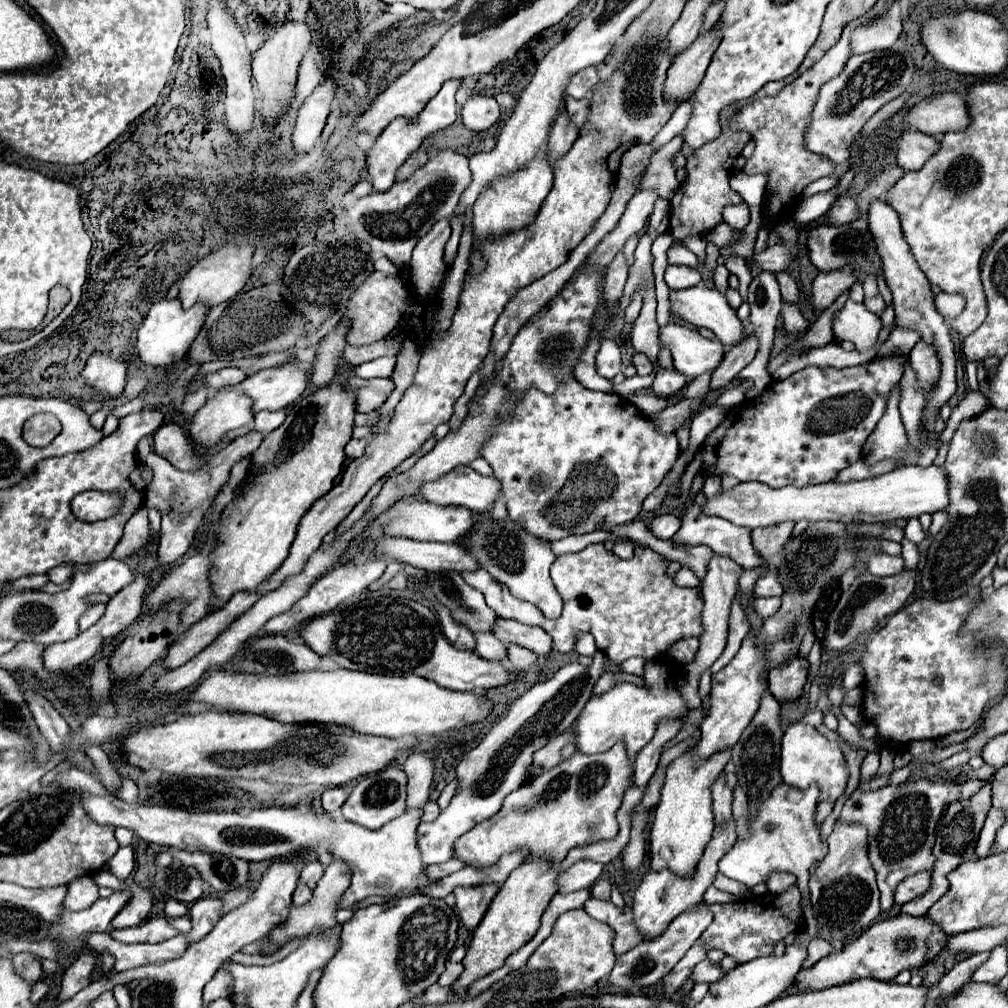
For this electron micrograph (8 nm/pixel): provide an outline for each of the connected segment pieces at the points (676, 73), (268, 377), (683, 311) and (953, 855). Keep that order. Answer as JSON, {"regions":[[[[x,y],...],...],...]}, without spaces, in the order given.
{"regions":[[[[714,26],[704,36],[694,40],[694,44],[674,60],[664,82],[664,98],[678,104],[686,102],[692,92],[700,86],[706,68],[720,44],[720,30]]],[[[292,362],[284,368],[258,370],[232,388],[252,400],[252,412],[260,412],[286,408],[304,392],[306,384],[308,372],[302,372],[302,368],[298,368],[298,362]]],[[[702,284],[694,286],[694,288],[688,288],[688,290],[682,290],[682,292],[670,292],[670,312],[672,312],[672,316],[680,316],[694,326],[710,328],[716,334],[716,338],[722,344],[726,344],[728,348],[740,344],[748,336],[742,320],[736,316],[736,310],[728,304],[726,296],[720,294],[718,290],[704,288]]],[[[988,778],[984,782],[984,786],[974,794],[970,796],[968,800],[956,800],[950,804],[950,808],[946,808],[946,812],[942,814],[942,820],[940,820],[940,826],[938,826],[938,832],[936,832],[936,844],[932,848],[932,854],[936,858],[934,862],[934,868],[932,868],[932,886],[926,894],[920,894],[916,896],[914,900],[906,902],[902,906],[900,912],[906,912],[910,916],[924,916],[930,906],[942,896],[946,894],[948,890],[948,874],[958,868],[960,864],[964,864],[966,860],[970,860],[974,856],[974,850],[976,850],[976,842],[978,842],[978,834],[982,830],[982,824],[986,820],[986,814],[988,810],[992,808],[992,802],[990,802],[990,790],[992,790],[992,778]]]]}

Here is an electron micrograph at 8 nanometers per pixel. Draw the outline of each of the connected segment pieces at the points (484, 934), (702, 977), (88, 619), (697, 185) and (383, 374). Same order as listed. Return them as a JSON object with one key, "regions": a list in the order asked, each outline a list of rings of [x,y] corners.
{"regions":[[[[534,860],[532,864],[522,864],[508,876],[506,884],[502,884],[500,892],[494,896],[492,904],[488,906],[486,916],[482,918],[482,922],[474,930],[472,942],[468,946],[464,960],[462,960],[464,972],[450,986],[454,996],[458,996],[460,1000],[466,998],[468,996],[466,990],[472,982],[490,974],[492,970],[502,968],[510,954],[514,954],[528,940],[532,940],[532,936],[536,934],[536,930],[540,926],[540,918],[542,918],[548,902],[556,894],[556,878],[558,878],[556,866],[542,864],[542,860]]],[[[702,960],[702,964],[696,964],[692,968],[692,972],[690,972],[690,980],[692,982],[708,982],[708,984],[712,984],[722,976],[724,976],[722,968],[718,964],[708,962],[708,960]]],[[[98,603],[93,605],[79,620],[79,630],[83,632],[94,625],[104,614],[106,604]]],[[[732,104],[730,110],[724,110],[722,112],[722,118],[724,118],[722,134],[716,140],[694,150],[692,156],[688,156],[688,164],[686,164],[688,178],[680,184],[680,188],[676,190],[676,194],[670,200],[670,204],[672,204],[670,236],[674,238],[674,244],[682,244],[682,240],[688,236],[704,234],[704,232],[712,230],[714,226],[718,226],[722,222],[722,208],[724,206],[742,202],[740,194],[736,194],[728,184],[730,174],[734,170],[734,160],[740,156],[744,144],[752,138],[744,130],[730,128],[730,116],[732,116],[732,112],[736,112],[740,108],[742,108],[740,104]]],[[[384,356],[384,358],[376,358],[376,360],[354,366],[354,372],[356,372],[356,376],[366,378],[366,380],[370,380],[370,378],[390,378],[394,366],[396,366],[396,358]]]]}

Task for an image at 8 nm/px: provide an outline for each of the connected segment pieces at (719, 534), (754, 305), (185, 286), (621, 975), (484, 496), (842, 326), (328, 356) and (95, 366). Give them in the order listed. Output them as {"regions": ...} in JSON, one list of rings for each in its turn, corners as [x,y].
{"regions":[[[[699,493],[693,500],[690,508],[686,508],[686,512],[682,516],[682,528],[678,530],[678,536],[674,536],[674,544],[682,544],[682,546],[706,544],[716,554],[724,554],[724,556],[732,558],[736,564],[740,564],[744,568],[758,568],[758,566],[762,566],[766,560],[758,558],[758,552],[754,552],[754,546],[750,544],[750,530],[748,528],[738,528],[736,524],[730,524],[728,520],[722,520],[720,517],[708,516],[708,514],[701,511],[705,502],[704,494]]],[[[762,272],[760,276],[752,278],[750,288],[748,288],[748,304],[750,304],[750,322],[754,326],[754,336],[758,340],[758,352],[756,352],[756,358],[752,360],[752,364],[748,364],[740,372],[740,378],[752,380],[754,384],[762,384],[762,390],[764,390],[772,382],[772,376],[766,372],[766,364],[768,364],[768,358],[770,358],[770,352],[772,352],[772,346],[774,346],[776,324],[778,324],[778,316],[780,316],[780,308],[782,308],[778,282],[776,282],[776,276],[772,272]]],[[[242,244],[242,246],[222,246],[222,248],[214,250],[212,254],[208,254],[206,258],[202,258],[196,266],[190,268],[190,272],[180,282],[178,300],[182,302],[182,308],[192,308],[196,302],[212,308],[216,304],[230,300],[232,296],[236,296],[244,288],[246,280],[250,278],[252,268],[254,268],[252,254],[254,254],[254,246]]],[[[698,910],[698,912],[692,912],[692,914],[684,912],[684,914],[676,916],[676,920],[670,922],[670,926],[664,930],[664,934],[660,934],[654,940],[644,940],[642,944],[638,944],[630,952],[620,954],[612,974],[608,976],[608,984],[616,986],[616,988],[620,988],[628,994],[636,994],[640,988],[656,984],[684,958],[684,954],[700,938],[700,934],[706,930],[706,926],[710,922],[712,922],[712,916],[710,916],[708,910]]],[[[458,466],[446,476],[424,484],[420,494],[438,506],[464,506],[472,512],[488,512],[502,494],[502,486],[494,476],[482,476],[470,466]]],[[[852,300],[840,310],[834,320],[834,336],[840,340],[850,340],[858,352],[866,352],[878,344],[878,334],[882,322],[876,314],[868,312],[864,304],[856,304]]],[[[346,318],[328,336],[322,338],[322,342],[316,350],[316,358],[312,362],[312,370],[310,370],[310,382],[316,388],[324,388],[324,386],[332,384],[338,360],[344,352],[344,346],[348,344],[346,342],[348,332],[350,332],[350,320]]],[[[96,352],[88,358],[80,378],[98,392],[104,392],[108,396],[120,396],[126,386],[126,364]]]]}

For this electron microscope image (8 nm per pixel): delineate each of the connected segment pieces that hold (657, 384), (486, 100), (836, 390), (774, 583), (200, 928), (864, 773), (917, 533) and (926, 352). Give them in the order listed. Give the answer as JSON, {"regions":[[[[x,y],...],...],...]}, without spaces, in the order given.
{"regions":[[[[658,368],[652,390],[658,396],[672,396],[672,394],[678,394],[684,386],[686,386],[686,376],[682,376],[678,370]]],[[[470,96],[462,108],[464,126],[474,132],[492,128],[500,116],[502,116],[502,110],[498,102],[492,100],[492,96]]],[[[890,356],[890,358],[882,358],[882,360],[874,360],[870,362],[868,366],[860,364],[860,366],[850,366],[850,368],[804,368],[792,376],[788,376],[786,380],[774,380],[764,392],[762,396],[758,398],[752,398],[752,400],[744,400],[742,404],[738,404],[738,408],[730,408],[728,414],[724,416],[722,424],[718,424],[704,440],[702,444],[702,470],[706,474],[712,474],[712,476],[736,476],[740,482],[750,482],[750,480],[756,480],[756,482],[764,482],[768,484],[770,488],[782,488],[782,486],[808,486],[808,484],[824,484],[824,482],[832,482],[840,470],[844,470],[846,466],[854,464],[860,456],[862,456],[862,446],[866,442],[866,438],[870,436],[870,432],[876,428],[878,420],[884,416],[886,412],[886,402],[892,394],[892,390],[898,386],[900,382],[900,376],[902,376],[902,360],[900,356]]],[[[768,574],[756,582],[754,592],[756,592],[756,596],[782,596],[784,590],[782,590],[782,584],[778,582],[778,578],[774,574]]],[[[200,898],[194,902],[190,910],[192,930],[184,934],[186,940],[190,940],[188,944],[202,940],[216,926],[216,922],[220,920],[220,908],[222,908],[220,904],[222,904],[220,898]]],[[[878,751],[869,752],[862,761],[860,768],[860,782],[864,783],[866,780],[872,780],[877,776],[877,761],[880,761]]],[[[918,518],[908,520],[908,524],[906,524],[906,528],[904,528],[904,534],[906,534],[906,538],[910,538],[914,544],[920,544],[920,542],[926,538],[926,534],[924,534]]],[[[920,340],[910,352],[910,364],[916,370],[920,386],[928,392],[934,386],[934,382],[938,380],[938,372],[940,372],[940,360],[938,360],[934,348],[930,348],[930,344]]]]}

